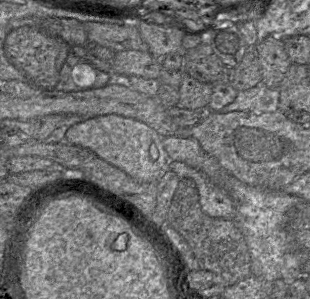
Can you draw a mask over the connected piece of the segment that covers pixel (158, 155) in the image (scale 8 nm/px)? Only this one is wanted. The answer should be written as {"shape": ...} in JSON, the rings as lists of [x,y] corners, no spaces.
{"shape":[[[116,114],[96,116],[71,126],[65,141],[93,152],[137,182],[158,182],[169,163],[163,138],[147,124]]]}

